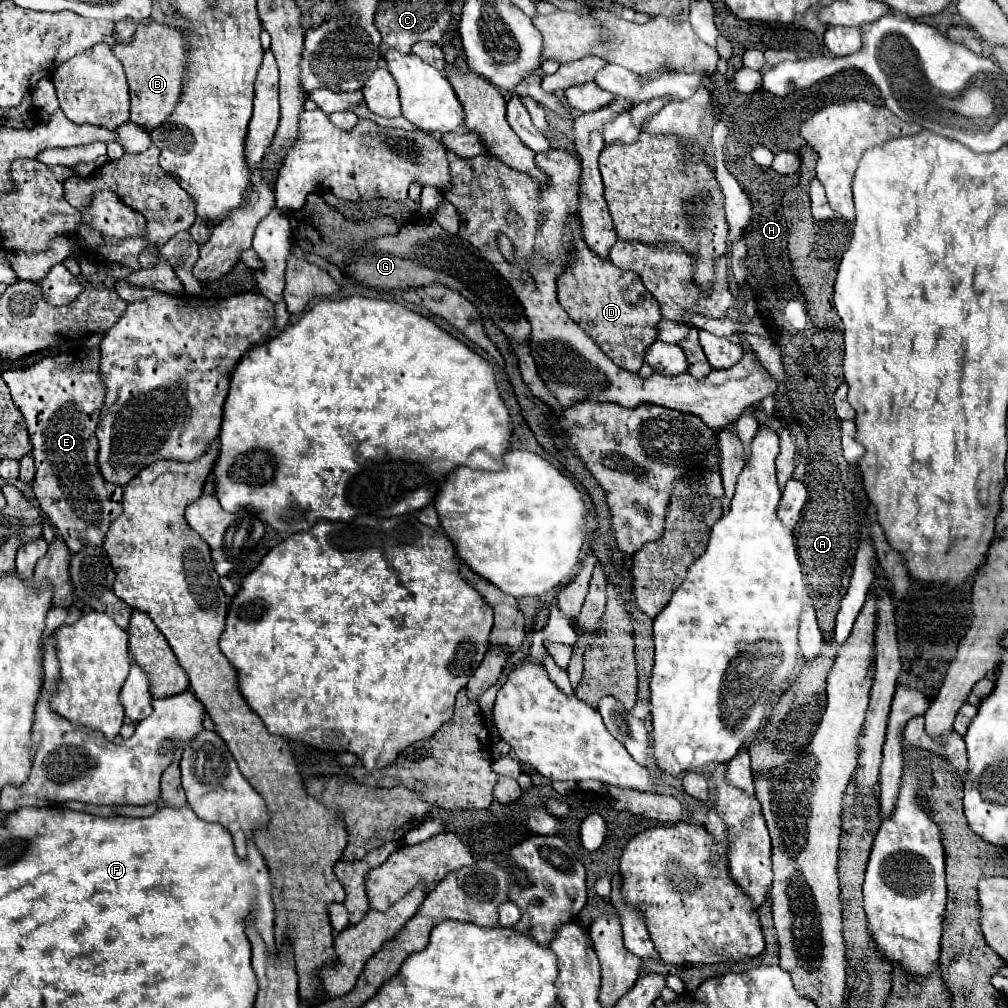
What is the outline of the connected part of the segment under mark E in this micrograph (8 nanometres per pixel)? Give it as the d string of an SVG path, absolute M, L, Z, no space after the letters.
M84 348L87 356L73 356L70 353L61 353L55 358L43 358L41 362L23 368L23 370L9 370L3 374L3 380L7 382L11 390L11 398L21 410L29 438L33 444L33 458L35 458L35 480L33 480L33 492L39 500L41 510L49 516L53 526L61 532L63 540L67 542L71 552L81 552L87 546L103 546L103 538L109 530L111 520L115 520L117 514L121 514L121 496L123 488L117 484L107 482L97 464L97 438L95 428L99 422L99 410L105 398L105 388L99 378L100 348Z

